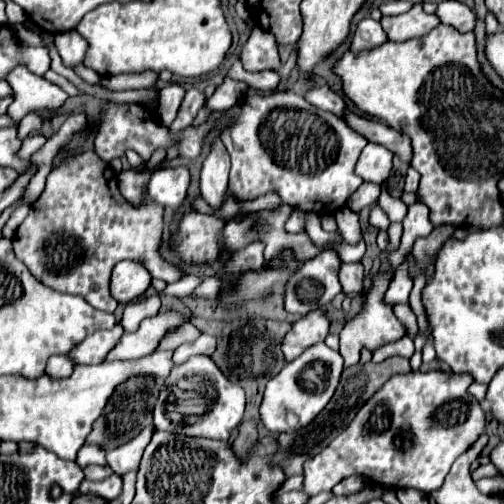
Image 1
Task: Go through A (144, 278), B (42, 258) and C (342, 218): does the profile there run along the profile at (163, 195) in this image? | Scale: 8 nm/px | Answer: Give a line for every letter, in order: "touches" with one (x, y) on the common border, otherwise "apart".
A: apart
B: touches (154, 200)
C: apart

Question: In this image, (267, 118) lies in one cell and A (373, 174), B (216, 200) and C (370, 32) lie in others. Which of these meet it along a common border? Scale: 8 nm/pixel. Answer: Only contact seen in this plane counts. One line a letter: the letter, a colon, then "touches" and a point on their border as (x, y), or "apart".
A: touches (357, 161)
B: touches (230, 160)
C: apart

